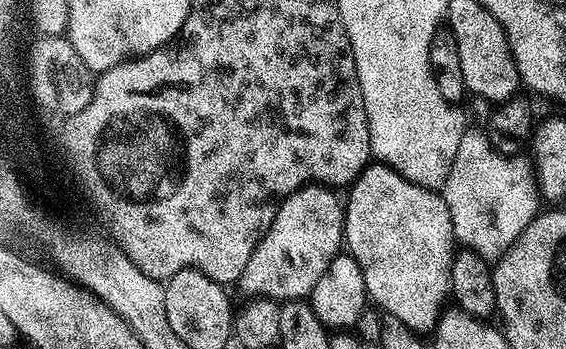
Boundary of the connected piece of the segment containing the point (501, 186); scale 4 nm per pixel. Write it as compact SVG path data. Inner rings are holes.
M467 129L464 137L460 137L460 149L456 149L456 161L452 161L452 169L448 173L445 185L440 188L440 194L444 202L448 205L448 213L452 217L452 229L454 230L455 240L459 244L464 245L465 250L475 251L481 259L487 261L496 261L499 259L507 249L514 244L516 237L520 237L520 233L524 233L527 225L534 220L535 215L539 214L540 206L538 207L538 197L540 198L540 190L538 187L538 180L536 178L536 171L532 166L531 160L518 159L522 157L511 157L503 155L501 151L497 151L490 143L489 134L483 133L482 135L474 129Z

